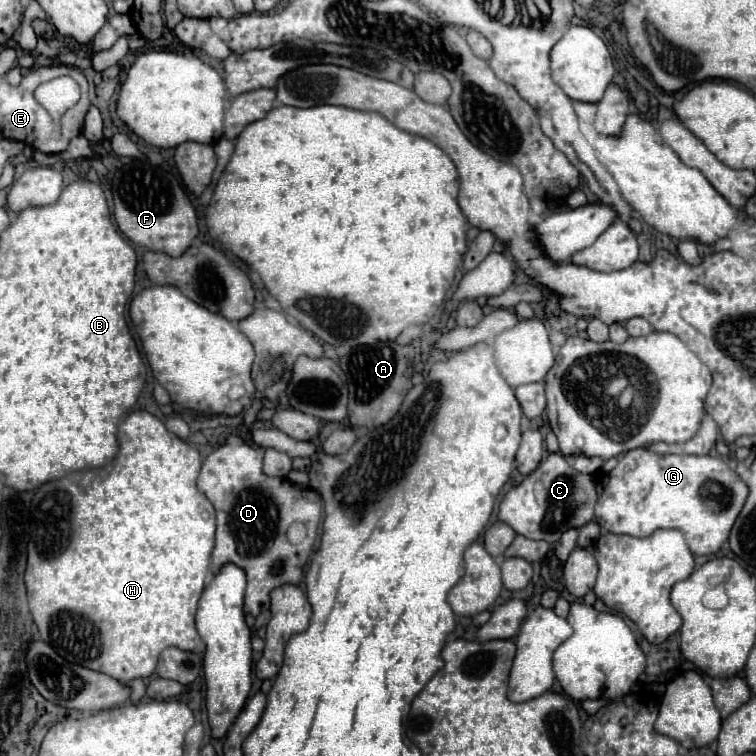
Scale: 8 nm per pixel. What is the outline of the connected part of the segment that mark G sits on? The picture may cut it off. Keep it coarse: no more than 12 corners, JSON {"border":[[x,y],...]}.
{"border":[[620,456],[596,504],[612,534],[676,528],[716,554],[748,496],[722,458]]}

